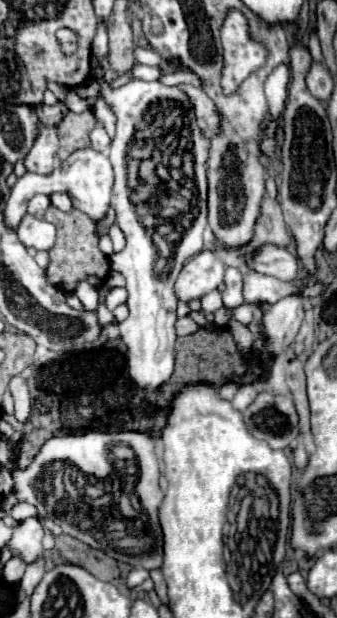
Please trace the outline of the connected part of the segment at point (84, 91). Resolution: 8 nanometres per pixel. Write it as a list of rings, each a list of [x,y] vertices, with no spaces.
[[[87,82],[87,84],[83,84],[83,86],[77,86],[77,88],[73,88],[81,98],[87,98],[87,100],[93,100],[95,96],[99,96],[101,94],[101,90],[99,90],[99,84],[97,82]]]

